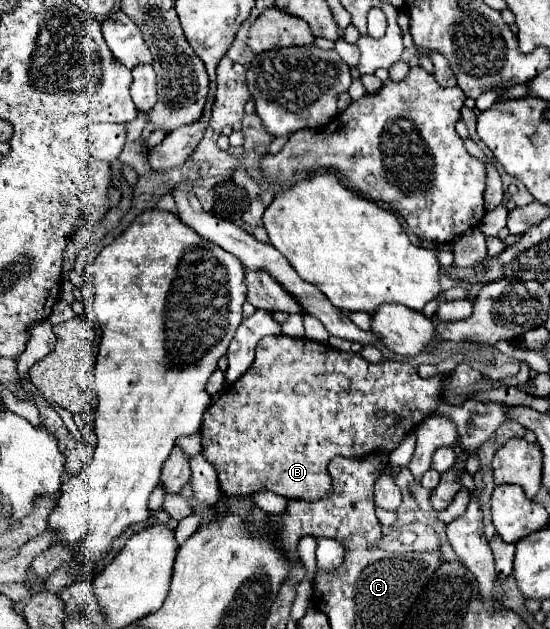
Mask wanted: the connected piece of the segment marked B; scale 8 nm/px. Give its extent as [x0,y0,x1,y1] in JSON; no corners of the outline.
[202,336,442,500]

